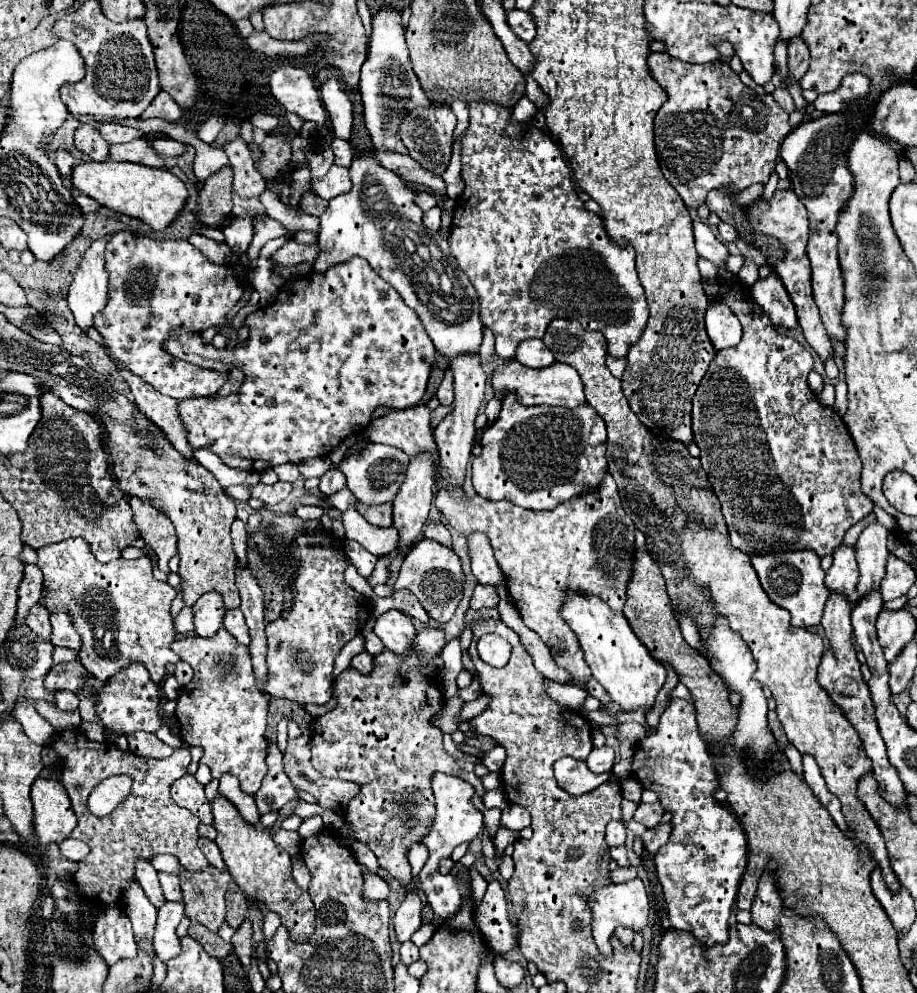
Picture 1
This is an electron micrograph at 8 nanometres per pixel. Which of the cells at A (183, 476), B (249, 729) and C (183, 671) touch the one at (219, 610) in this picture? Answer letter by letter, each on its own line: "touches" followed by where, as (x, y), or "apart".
A: touches (218, 592)
B: touches (209, 636)
C: apart

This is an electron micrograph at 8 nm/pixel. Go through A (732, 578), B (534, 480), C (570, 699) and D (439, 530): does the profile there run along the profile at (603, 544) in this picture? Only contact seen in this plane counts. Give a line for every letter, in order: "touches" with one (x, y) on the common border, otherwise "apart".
A: touches (621, 500)
B: touches (541, 510)
C: touches (576, 684)
D: touches (448, 526)

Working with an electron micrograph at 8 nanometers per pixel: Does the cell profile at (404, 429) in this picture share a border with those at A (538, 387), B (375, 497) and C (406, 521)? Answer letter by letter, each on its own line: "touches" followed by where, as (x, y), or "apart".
A: apart
B: touches (392, 446)
C: touches (432, 464)

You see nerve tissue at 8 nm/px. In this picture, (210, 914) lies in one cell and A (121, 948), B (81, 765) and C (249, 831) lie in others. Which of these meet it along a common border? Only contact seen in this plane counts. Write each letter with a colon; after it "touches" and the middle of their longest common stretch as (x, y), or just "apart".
A: apart
B: touches (196, 871)
C: touches (229, 873)

